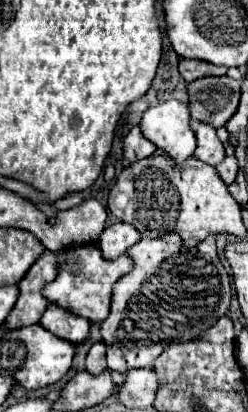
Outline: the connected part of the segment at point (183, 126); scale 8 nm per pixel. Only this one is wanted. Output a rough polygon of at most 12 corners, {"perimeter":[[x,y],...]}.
{"perimeter":[[190,106],[144,112],[142,134],[176,162],[196,150]]}

